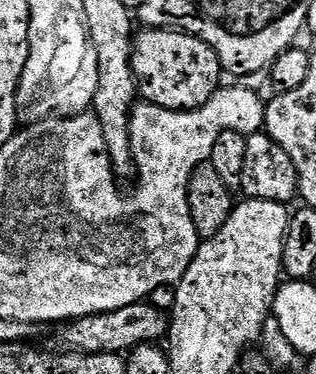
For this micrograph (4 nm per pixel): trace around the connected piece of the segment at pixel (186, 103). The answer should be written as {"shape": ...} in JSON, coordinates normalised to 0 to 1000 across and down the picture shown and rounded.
{"shape":[[[535,75],[453,80],[443,91],[437,83],[434,96],[418,96],[405,110],[405,142],[415,155],[415,182],[440,222],[437,249],[462,275],[547,299],[604,299],[658,278],[699,235],[703,158],[690,155],[690,136],[661,126],[639,99],[595,96],[582,86],[557,86]]]}

